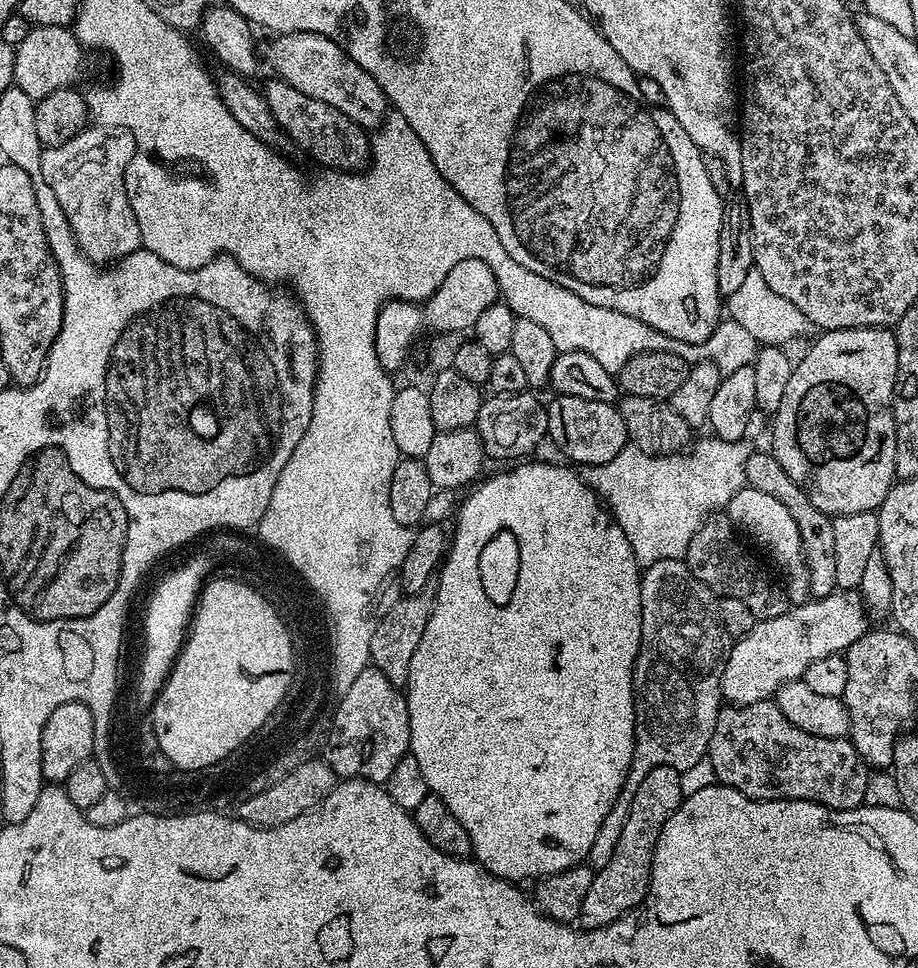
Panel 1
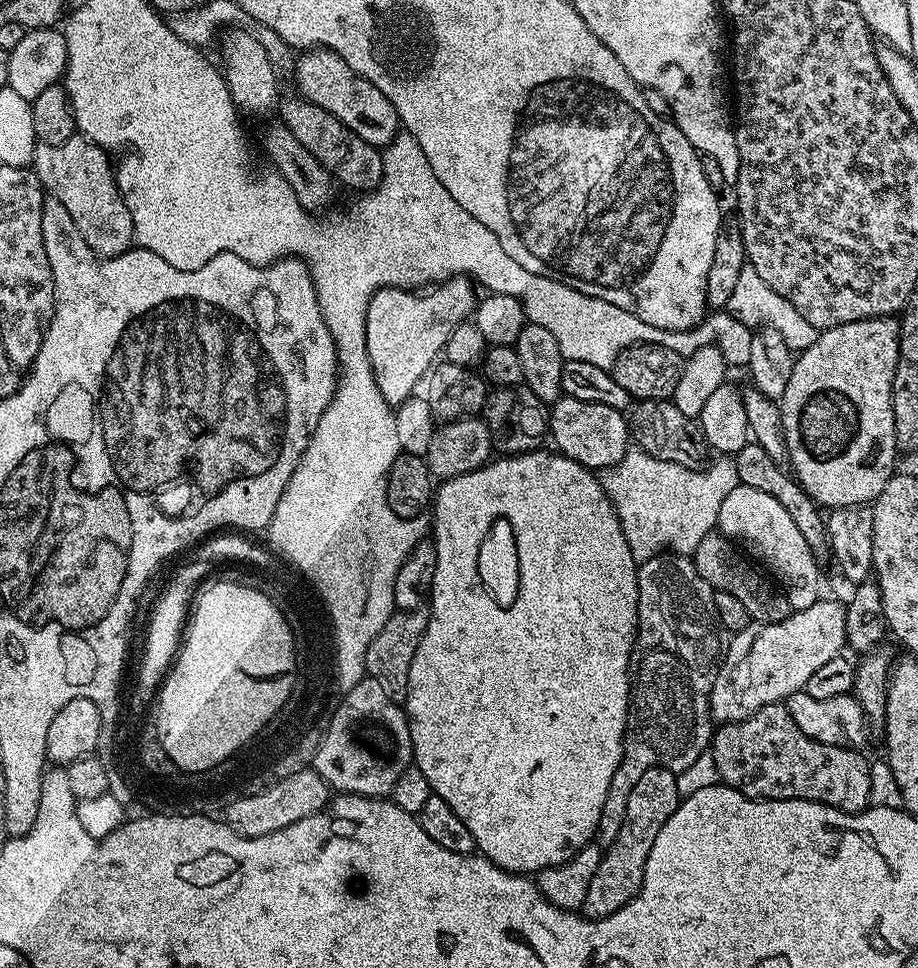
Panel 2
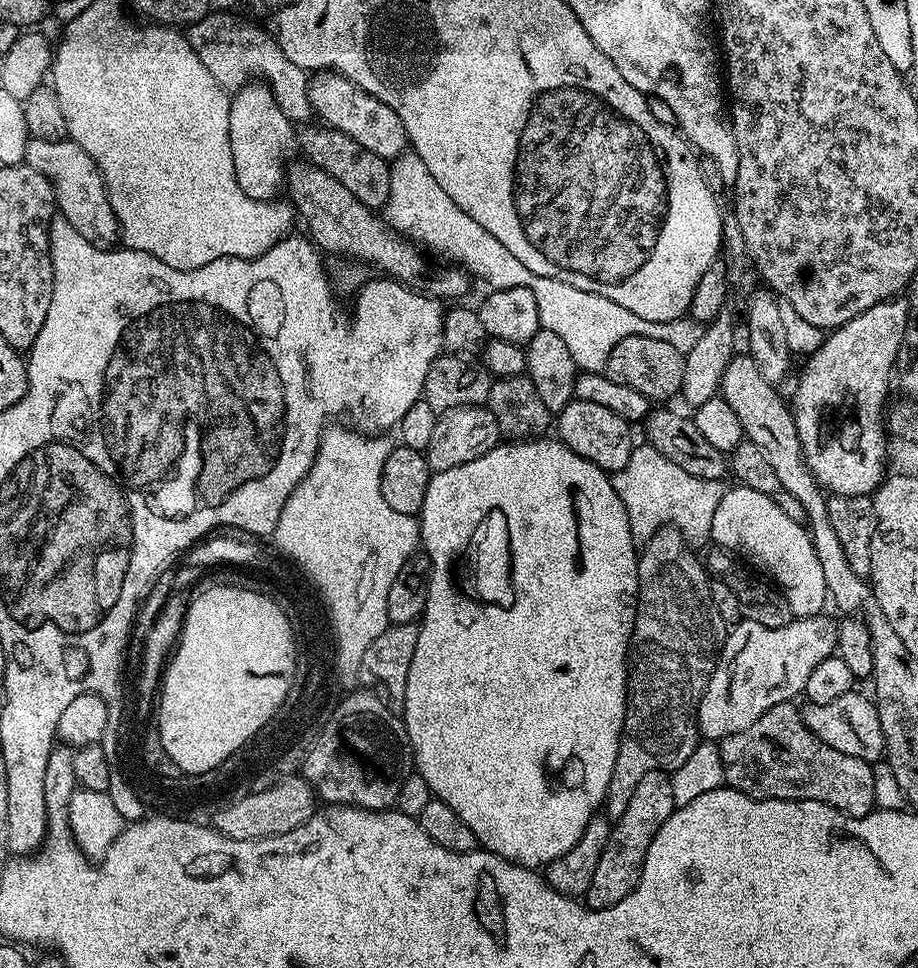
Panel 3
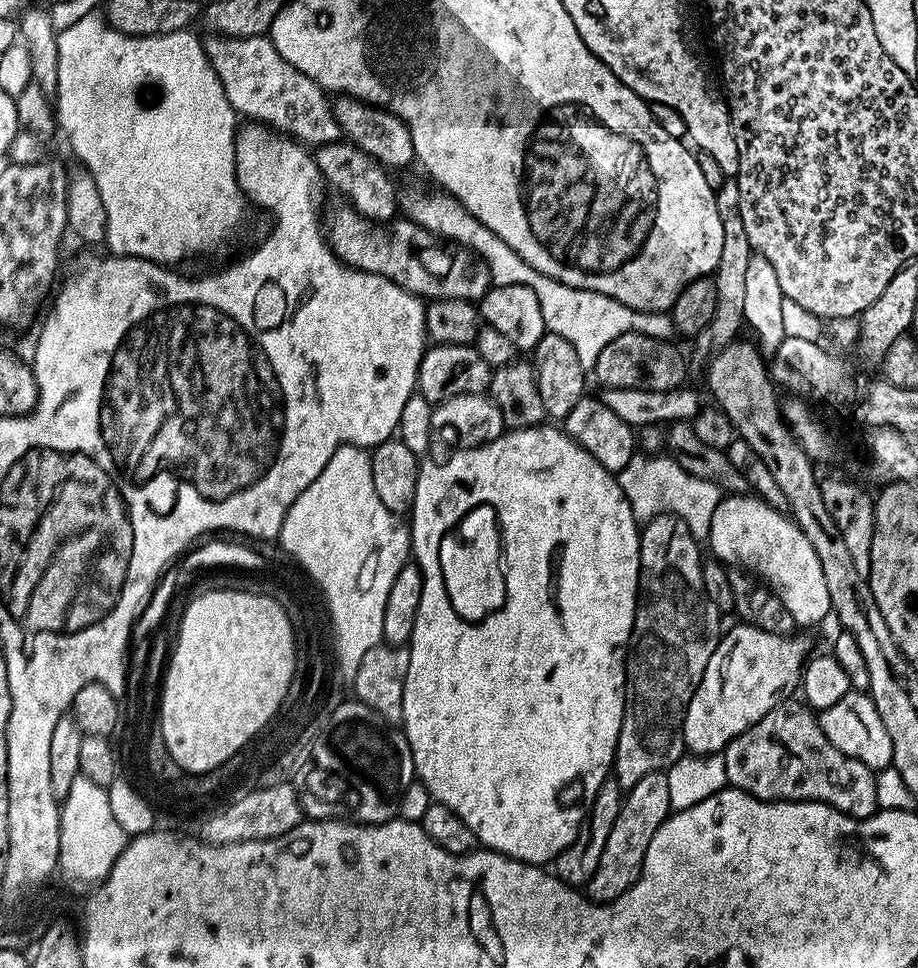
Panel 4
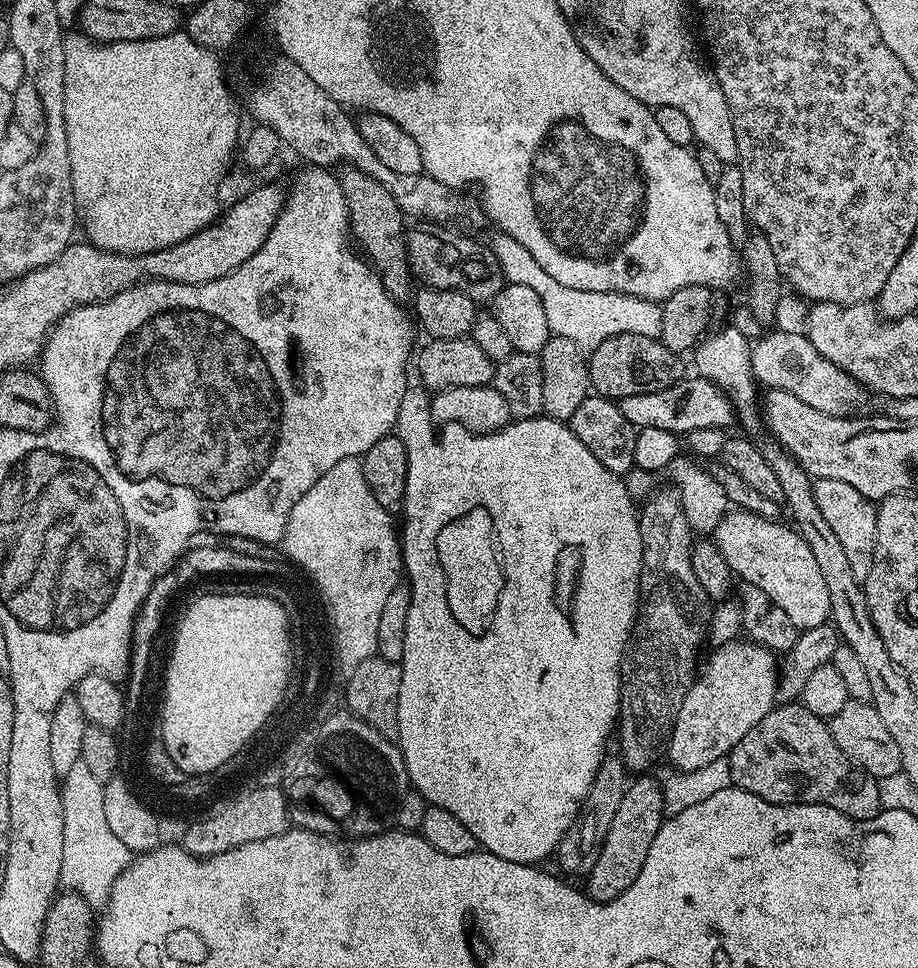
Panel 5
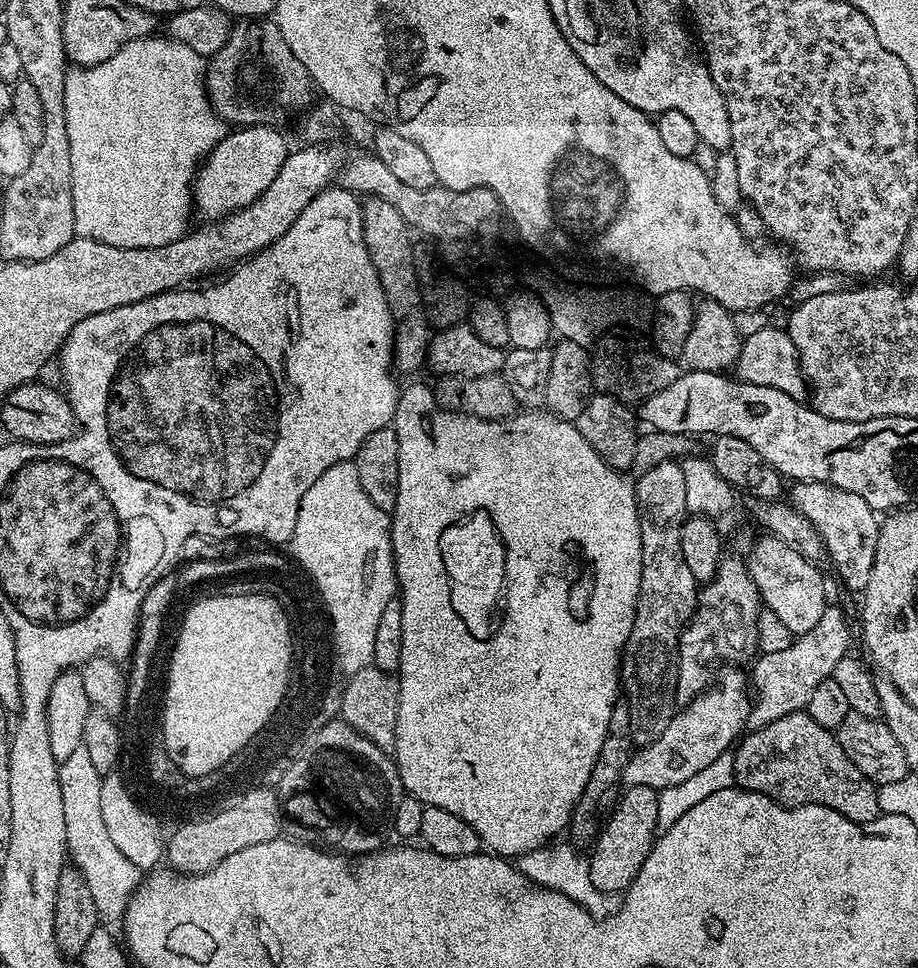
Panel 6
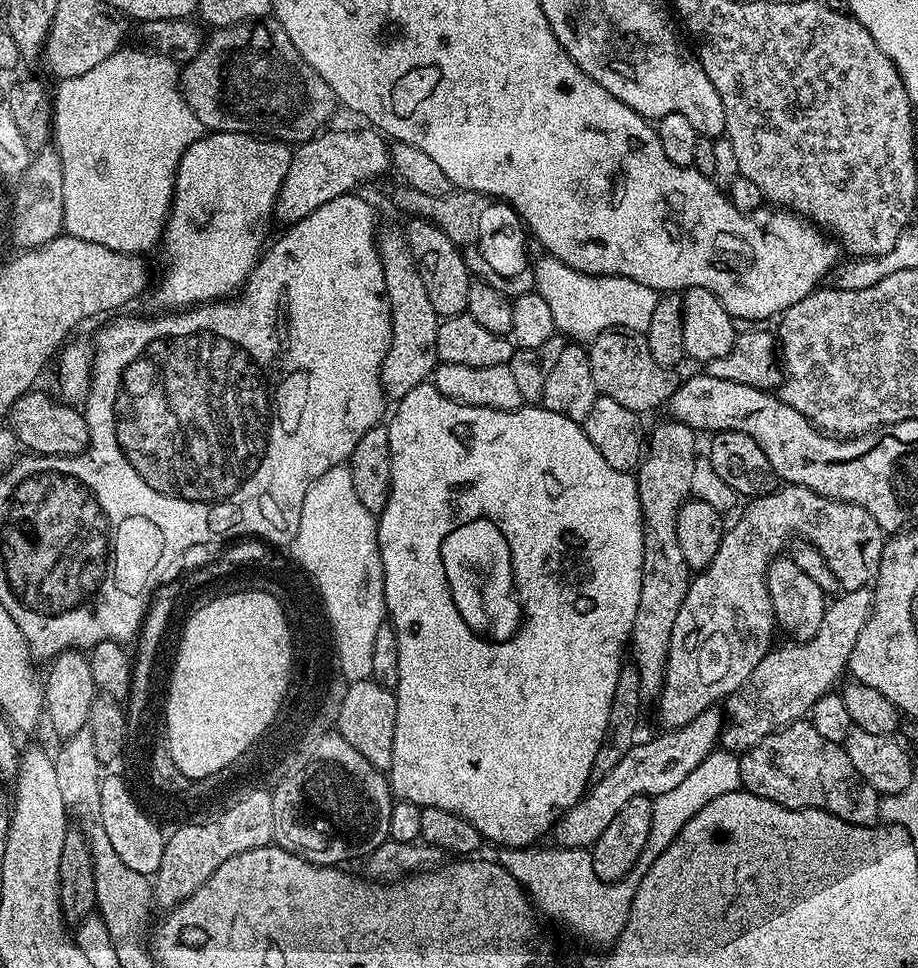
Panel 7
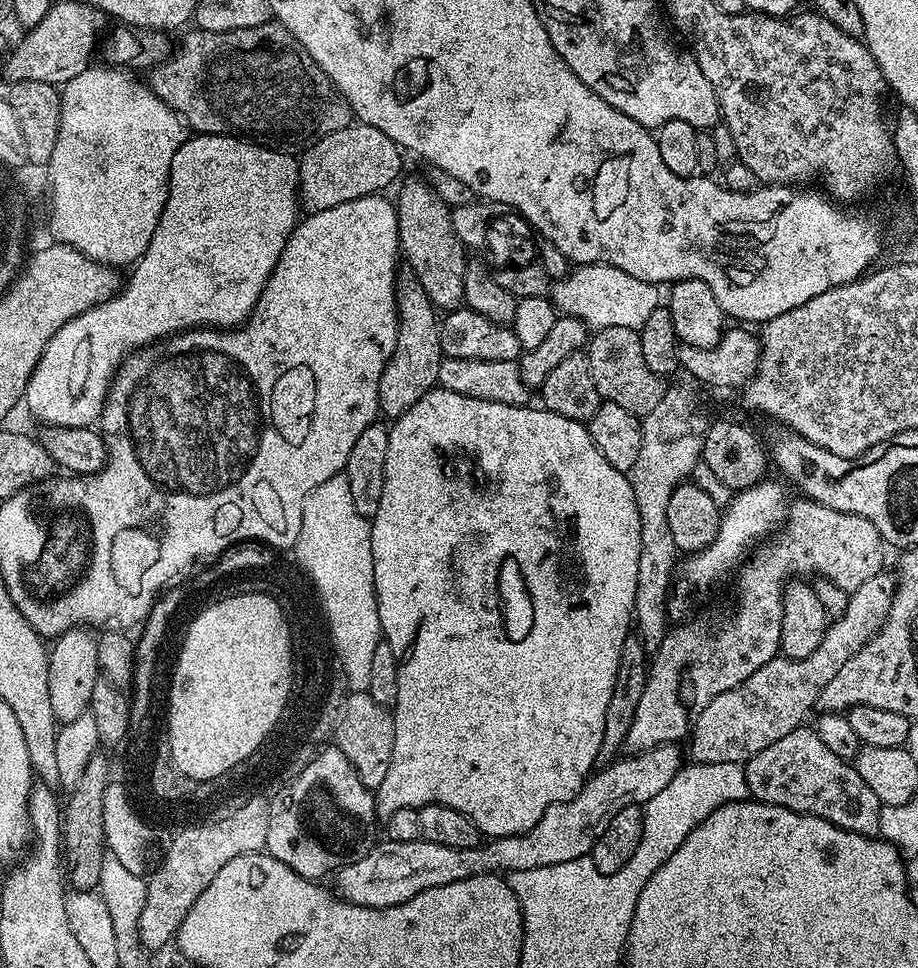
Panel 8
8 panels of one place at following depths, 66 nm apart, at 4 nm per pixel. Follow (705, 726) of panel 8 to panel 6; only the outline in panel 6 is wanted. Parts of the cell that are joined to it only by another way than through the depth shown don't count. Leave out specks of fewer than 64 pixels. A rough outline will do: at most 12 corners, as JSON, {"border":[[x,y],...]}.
{"border":[[828,606],[786,650],[751,665],[748,728],[805,711],[849,655],[843,610]]}

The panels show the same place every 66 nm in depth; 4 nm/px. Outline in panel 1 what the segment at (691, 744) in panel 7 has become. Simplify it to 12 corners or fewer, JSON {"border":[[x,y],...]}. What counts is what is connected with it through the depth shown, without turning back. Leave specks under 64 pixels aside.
{"border":[[856,590],[761,620],[731,645],[720,691],[775,697],[869,631]]}

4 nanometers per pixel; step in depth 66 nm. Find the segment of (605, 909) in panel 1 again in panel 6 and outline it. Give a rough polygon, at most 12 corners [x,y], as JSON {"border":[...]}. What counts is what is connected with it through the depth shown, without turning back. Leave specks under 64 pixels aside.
{"border":[[625,787],[590,848],[590,882],[623,894],[658,835],[657,789]]}

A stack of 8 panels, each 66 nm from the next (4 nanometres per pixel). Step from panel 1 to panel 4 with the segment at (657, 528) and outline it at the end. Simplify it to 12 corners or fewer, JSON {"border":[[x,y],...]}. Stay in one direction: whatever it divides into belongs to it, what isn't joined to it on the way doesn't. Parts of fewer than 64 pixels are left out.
{"border":[[668,454],[618,474],[637,522],[672,512],[697,542],[722,493]]}

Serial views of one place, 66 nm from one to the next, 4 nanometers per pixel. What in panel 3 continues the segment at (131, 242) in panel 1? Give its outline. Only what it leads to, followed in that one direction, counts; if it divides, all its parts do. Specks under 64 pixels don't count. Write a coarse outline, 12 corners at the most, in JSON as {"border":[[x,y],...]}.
{"border":[[29,139],[23,163],[52,183],[86,242],[111,248],[120,223],[104,176],[70,139]]}

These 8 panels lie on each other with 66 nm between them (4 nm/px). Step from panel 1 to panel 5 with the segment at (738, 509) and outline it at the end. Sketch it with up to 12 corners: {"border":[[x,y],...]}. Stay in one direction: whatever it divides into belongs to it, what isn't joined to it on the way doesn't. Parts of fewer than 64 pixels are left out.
{"border":[[730,510],[714,539],[794,626],[829,623],[830,593],[795,527]]}

